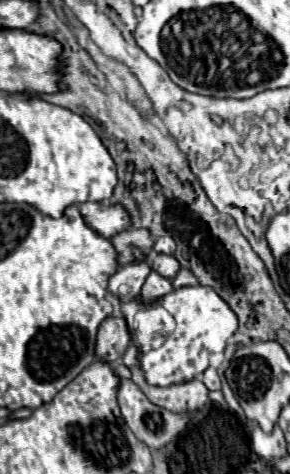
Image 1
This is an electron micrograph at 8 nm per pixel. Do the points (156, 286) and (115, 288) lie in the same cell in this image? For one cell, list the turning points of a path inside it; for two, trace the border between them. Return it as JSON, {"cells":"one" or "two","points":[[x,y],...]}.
{"cells":"two","points":[[140,295],[141,289],[143,288],[143,283],[145,282],[145,279],[147,279],[149,273],[152,270]]}

